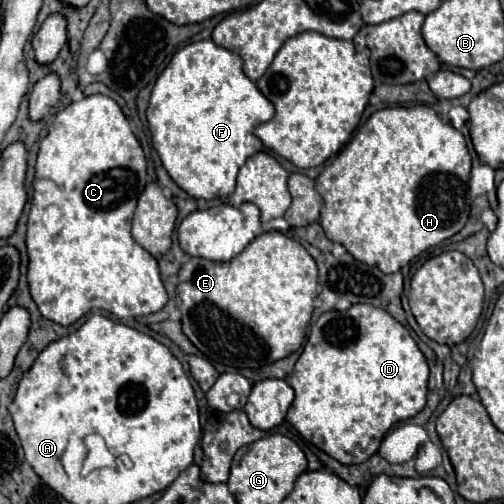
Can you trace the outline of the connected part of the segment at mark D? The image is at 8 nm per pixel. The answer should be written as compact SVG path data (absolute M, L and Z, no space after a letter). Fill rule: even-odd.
M357 303L353 305L351 309L347 311L327 311L323 313L311 327L309 331L309 337L307 337L307 343L303 347L303 353L299 355L297 363L295 363L295 369L291 373L291 379L289 379L289 385L293 387L295 391L295 399L289 407L289 413L287 413L287 421L307 439L311 441L315 447L319 447L321 451L325 451L327 455L331 455L333 459L337 459L339 463L343 465L357 465L357 463L363 463L367 461L373 453L377 453L379 445L381 445L381 439L385 437L385 433L397 425L399 421L407 421L411 417L415 417L423 407L425 407L425 399L427 399L427 379L429 379L429 367L427 367L427 361L423 357L423 353L419 351L417 343L413 341L413 337L409 335L409 331L399 323L395 321L385 309L379 309L375 305L369 305L369 303Z

